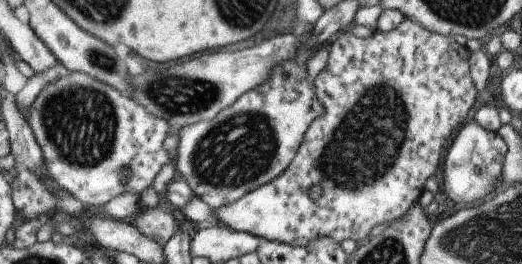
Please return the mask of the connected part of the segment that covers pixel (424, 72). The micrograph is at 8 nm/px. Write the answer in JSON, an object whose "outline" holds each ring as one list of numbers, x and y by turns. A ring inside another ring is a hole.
{"outline":[[404,20,397,25,397,28,389,32,381,32,376,29,371,36,365,39,359,39,344,32,338,34,332,43,327,42,326,44,329,46,329,53,327,53,325,67,312,80,312,89,321,107,320,115,311,121,311,124,303,133,295,156,280,175,259,188,249,191,234,203,222,206,215,211,220,225,229,226,235,232,253,235,257,239,274,240,289,246,306,247,314,239,320,238,334,240,337,244,345,239,350,239,359,244,364,239,369,239,367,237,373,227,382,223,391,223,391,221,397,222,407,214,407,211,418,201,422,190,424,190,425,181,428,181,431,175,440,171,443,155,449,147,449,143,451,143,456,131,472,115,474,107,478,104,468,71,470,52,465,47,455,43,453,38,429,32,413,21],[314,186,318,186,320,190,320,195,316,200,312,200,310,197,310,190]]}

